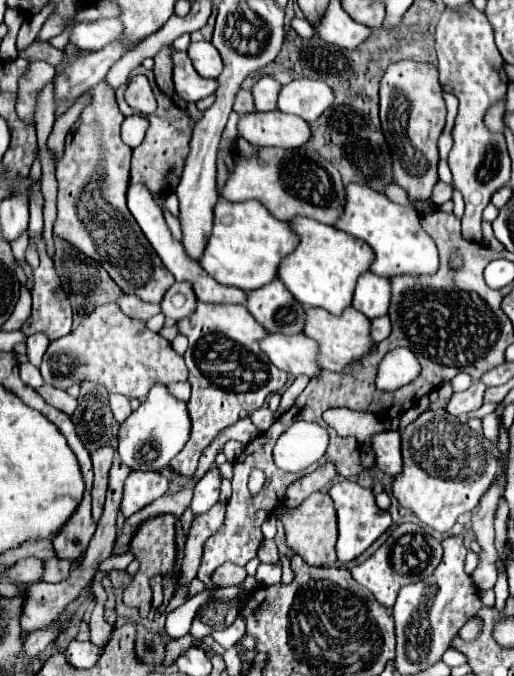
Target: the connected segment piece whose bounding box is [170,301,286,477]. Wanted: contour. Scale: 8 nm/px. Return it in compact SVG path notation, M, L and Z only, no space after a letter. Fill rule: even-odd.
M198 301L194 313L178 321L178 329L188 337L190 343L184 359L190 371L188 381L192 385L192 397L186 403L192 433L184 449L170 461L170 469L192 477L198 459L218 437L218 433L228 425L234 425L240 411L252 413L260 409L270 395L278 393L286 385L286 373L274 367L260 351L258 339L262 339L262 327L244 305L216 305Z

